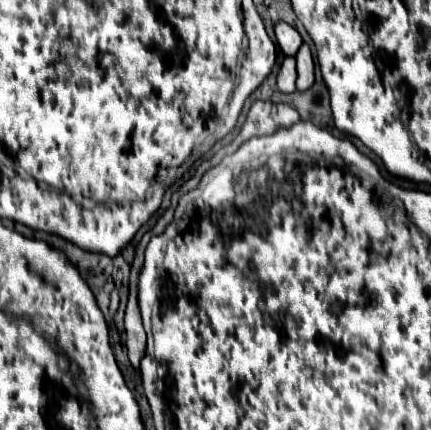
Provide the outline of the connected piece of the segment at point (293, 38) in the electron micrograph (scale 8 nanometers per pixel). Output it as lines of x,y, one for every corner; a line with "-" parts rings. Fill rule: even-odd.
279,22
279,24
275,26
275,36
277,36
277,42
279,42
281,50
283,50
287,56
295,56
299,44
303,44
299,32
297,32
293,26
289,26
287,22

